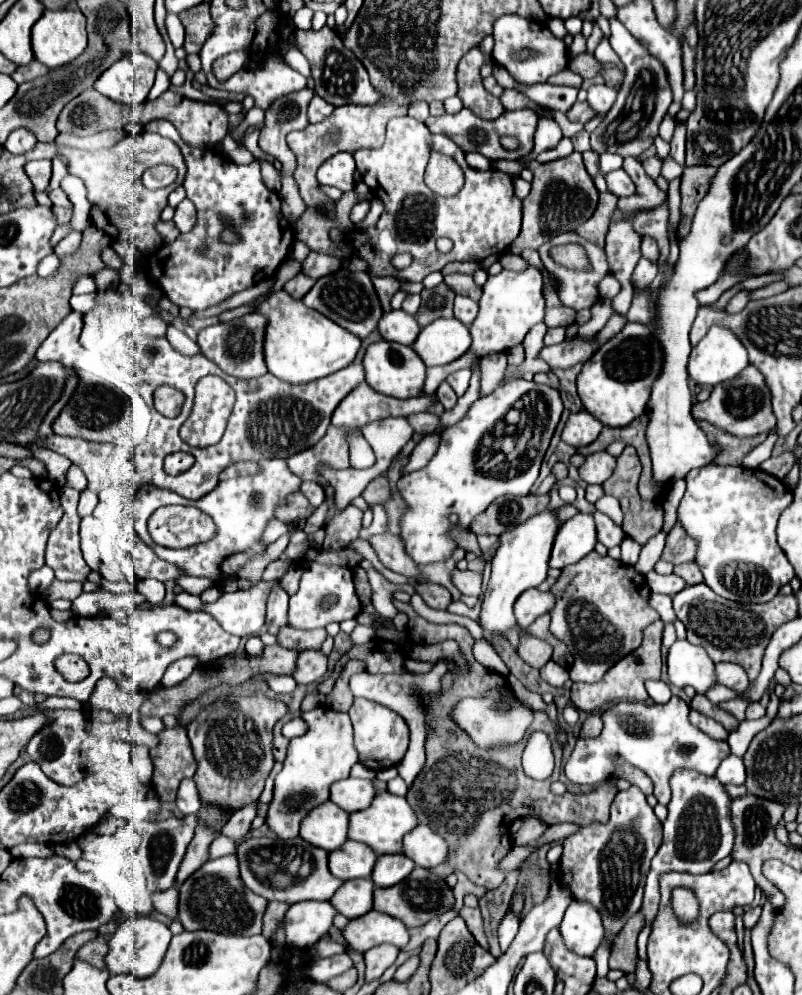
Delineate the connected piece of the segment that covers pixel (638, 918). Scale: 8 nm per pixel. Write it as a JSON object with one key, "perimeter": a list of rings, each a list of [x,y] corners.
{"perimeter":[[[638,910],[632,920],[626,922],[626,926],[620,930],[620,936],[616,936],[612,950],[610,950],[610,968],[622,970],[624,974],[632,974],[636,970],[636,938],[644,926],[644,916]]]}

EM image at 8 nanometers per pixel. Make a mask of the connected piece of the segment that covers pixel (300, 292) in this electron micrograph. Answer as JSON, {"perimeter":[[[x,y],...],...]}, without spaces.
{"perimeter":[[[296,274],[294,278],[290,278],[286,284],[284,284],[284,290],[294,296],[294,298],[302,298],[310,288],[314,286],[314,280],[304,276],[304,274]]]}

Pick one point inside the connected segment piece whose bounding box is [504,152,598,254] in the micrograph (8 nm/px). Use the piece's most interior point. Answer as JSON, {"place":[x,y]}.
{"place":[563,196]}

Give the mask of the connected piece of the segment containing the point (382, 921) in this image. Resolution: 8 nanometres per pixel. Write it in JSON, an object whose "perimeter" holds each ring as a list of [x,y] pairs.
{"perimeter":[[[370,910],[366,916],[350,920],[342,928],[342,936],[356,952],[366,952],[380,944],[394,944],[398,948],[404,948],[410,938],[408,928],[400,920],[388,914],[380,914],[376,910]]]}

